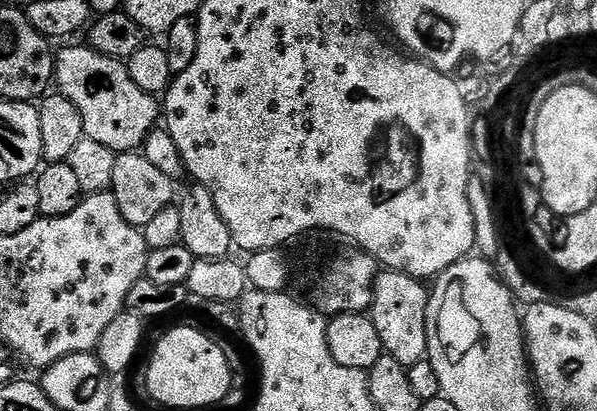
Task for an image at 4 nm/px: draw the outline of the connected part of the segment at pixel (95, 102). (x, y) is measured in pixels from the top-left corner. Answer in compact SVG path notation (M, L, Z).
M73 45L62 46L65 48L56 52L53 65L55 87L68 97L75 109L79 109L85 138L99 141L99 145L107 145L107 149L118 153L137 151L158 126L158 100L143 93L143 89L131 81L131 73L122 60L107 57L88 45L69 46Z

